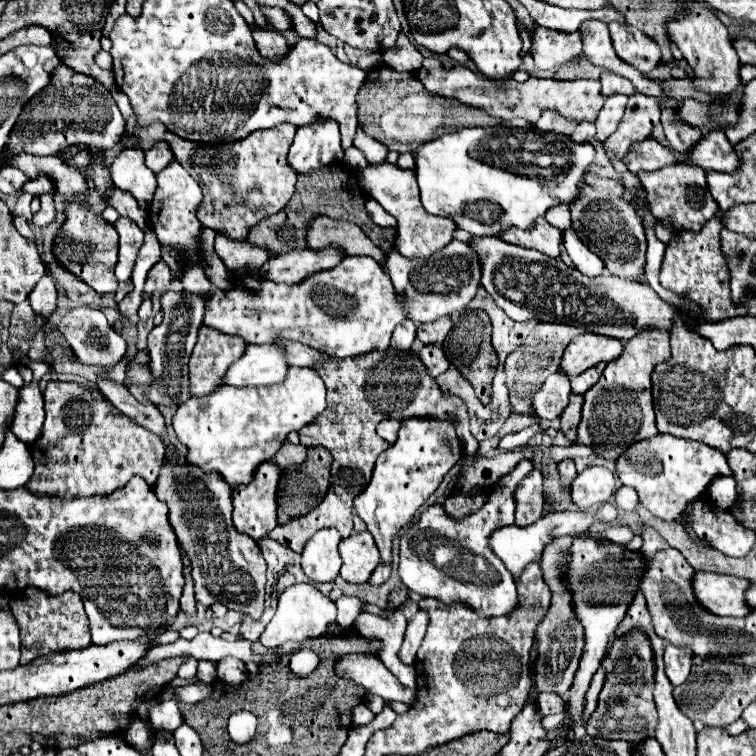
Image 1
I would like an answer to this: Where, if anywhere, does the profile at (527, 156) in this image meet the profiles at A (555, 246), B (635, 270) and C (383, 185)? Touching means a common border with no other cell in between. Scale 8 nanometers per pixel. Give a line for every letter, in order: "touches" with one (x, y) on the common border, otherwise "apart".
A: touches (521, 228)
B: touches (581, 187)
C: touches (425, 207)

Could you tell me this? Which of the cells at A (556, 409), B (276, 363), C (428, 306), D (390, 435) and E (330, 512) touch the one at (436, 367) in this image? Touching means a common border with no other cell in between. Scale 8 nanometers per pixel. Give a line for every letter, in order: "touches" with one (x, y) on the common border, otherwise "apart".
A: apart
B: apart
C: apart
D: apart
E: touches (424, 366)

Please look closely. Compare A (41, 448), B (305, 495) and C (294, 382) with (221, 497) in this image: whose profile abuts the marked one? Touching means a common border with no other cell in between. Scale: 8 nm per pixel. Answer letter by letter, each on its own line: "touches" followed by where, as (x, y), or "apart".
A: touches (159, 470)
B: apart
C: touches (209, 470)

